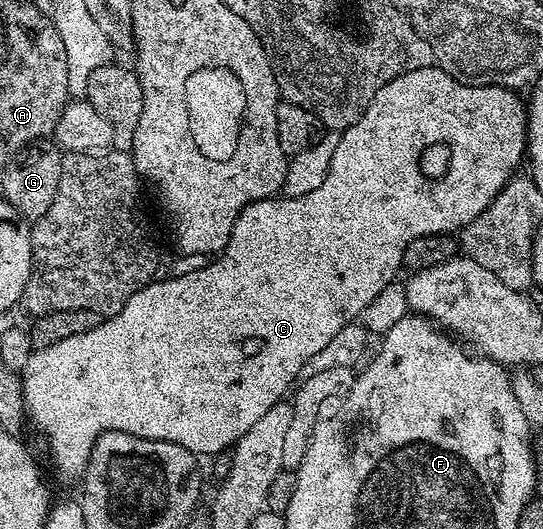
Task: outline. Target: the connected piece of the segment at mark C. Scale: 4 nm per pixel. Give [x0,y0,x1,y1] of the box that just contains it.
[20,68,527,477]

